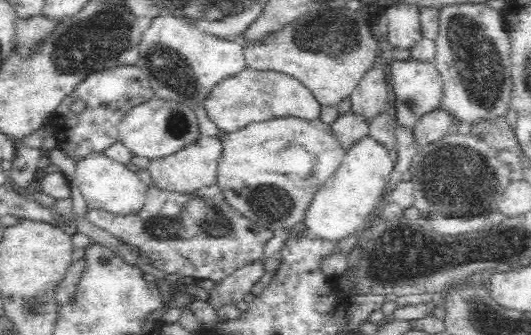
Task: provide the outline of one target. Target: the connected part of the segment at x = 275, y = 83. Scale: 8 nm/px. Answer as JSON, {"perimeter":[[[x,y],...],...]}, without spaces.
{"perimeter":[[[245,67],[239,75],[217,83],[203,103],[209,120],[224,133],[237,131],[251,123],[279,117],[317,120],[321,118],[322,106],[313,92],[298,79],[279,71],[255,71],[249,67]]]}

